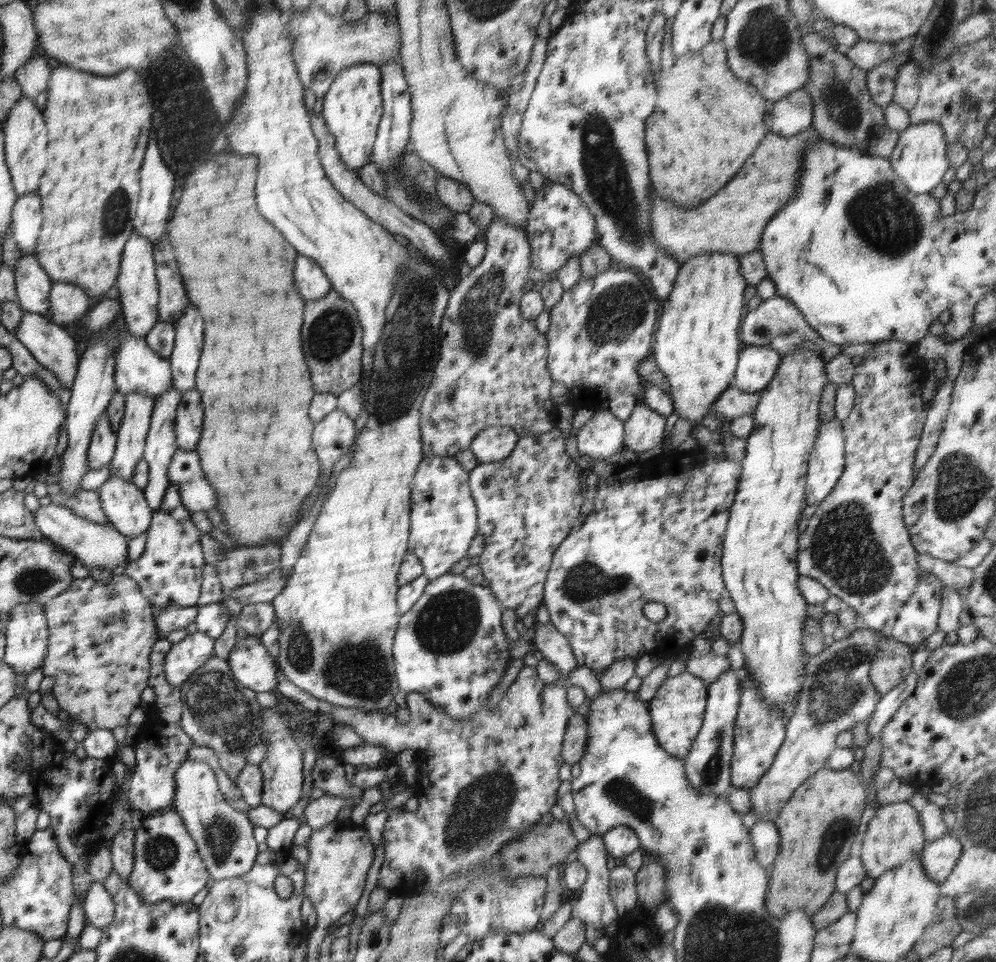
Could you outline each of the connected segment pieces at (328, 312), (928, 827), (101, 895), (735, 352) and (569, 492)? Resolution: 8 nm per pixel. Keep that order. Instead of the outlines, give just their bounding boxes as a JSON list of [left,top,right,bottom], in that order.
[[302,289,362,393],[908,794,951,842],[83,881,116,929],[652,252,747,427],[469,429,584,620]]

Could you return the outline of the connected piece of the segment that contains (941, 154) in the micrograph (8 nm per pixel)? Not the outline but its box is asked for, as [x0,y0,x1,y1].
[888,123,950,194]

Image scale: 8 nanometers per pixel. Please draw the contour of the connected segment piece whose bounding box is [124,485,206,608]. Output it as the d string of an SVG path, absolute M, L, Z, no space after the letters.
M169 486L160 507L153 512L147 531L144 552L138 560L129 561L124 573L141 586L141 592L154 608L194 606L198 604L204 574L204 556L200 536L190 513L182 504L177 487Z

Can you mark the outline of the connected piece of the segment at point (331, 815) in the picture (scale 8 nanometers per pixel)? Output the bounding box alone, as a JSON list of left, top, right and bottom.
[301,793,354,830]

